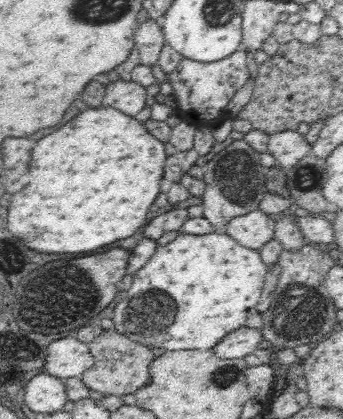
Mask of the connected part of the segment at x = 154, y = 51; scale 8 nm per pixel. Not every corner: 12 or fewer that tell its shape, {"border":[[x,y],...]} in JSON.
{"border":[[160,20],[140,23],[134,47],[140,63],[158,63],[164,48]]}

